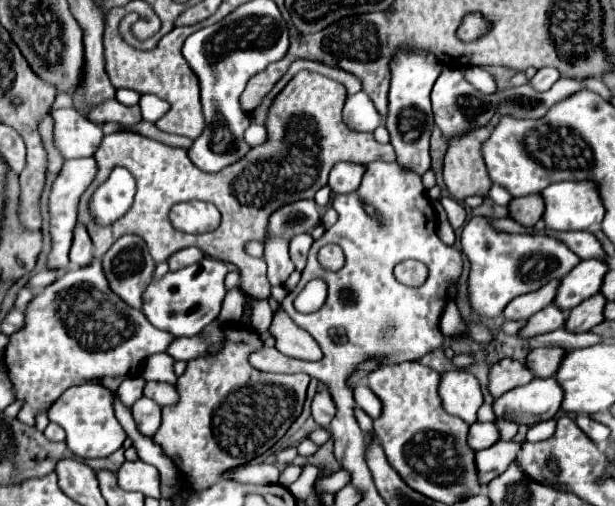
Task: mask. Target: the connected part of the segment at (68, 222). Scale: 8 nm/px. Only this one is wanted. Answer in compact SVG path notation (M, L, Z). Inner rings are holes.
M93 157L87 159L71 159L63 165L59 177L53 183L51 195L49 195L49 211L51 211L51 237L53 237L53 249L47 259L51 269L67 269L69 265L69 249L71 249L71 235L73 227L77 223L77 205L85 189L93 183L97 175L97 161Z

